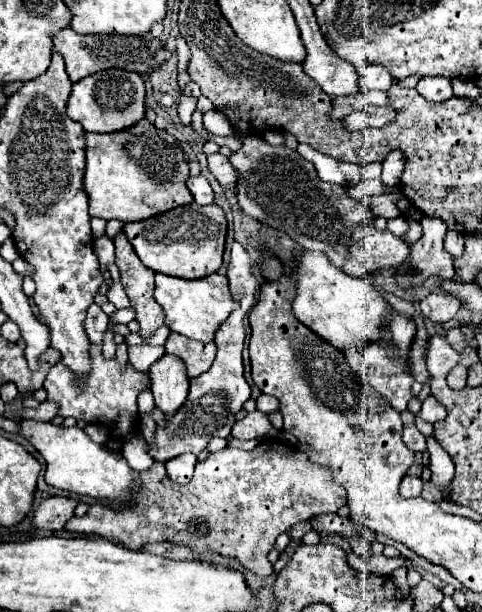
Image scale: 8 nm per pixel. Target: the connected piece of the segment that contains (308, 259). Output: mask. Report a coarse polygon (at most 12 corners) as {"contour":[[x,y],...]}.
{"contour":[[302,250],[294,316],[344,350],[388,322],[402,356],[416,334],[366,280]]}

